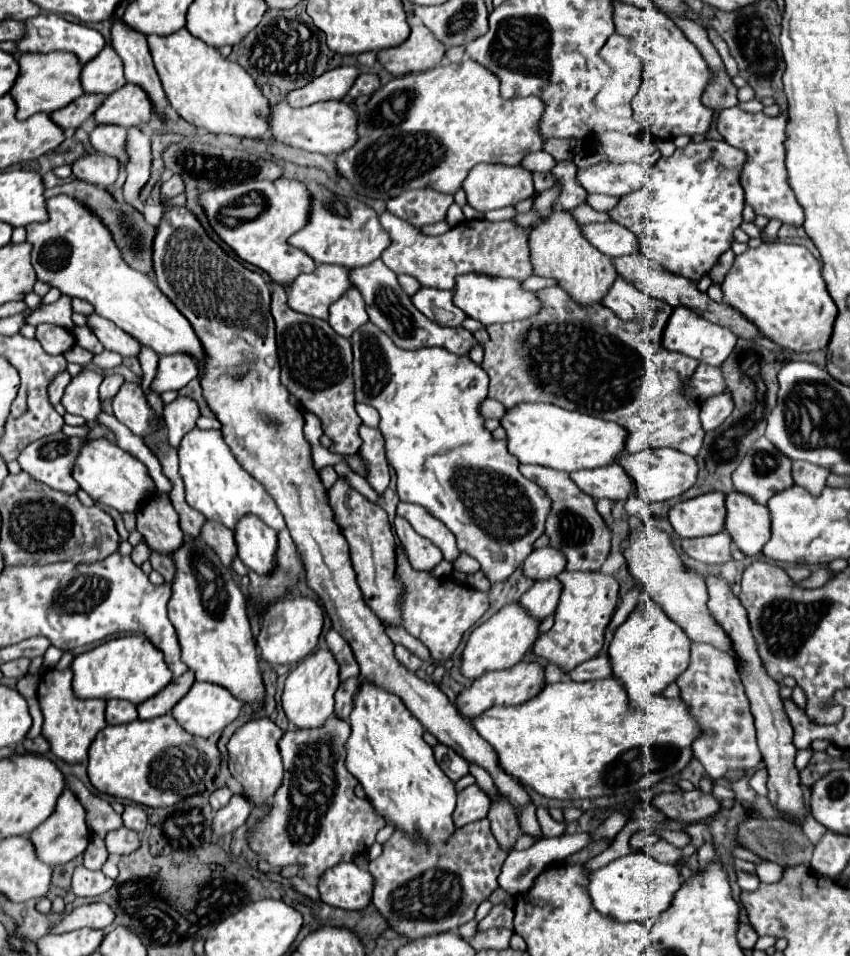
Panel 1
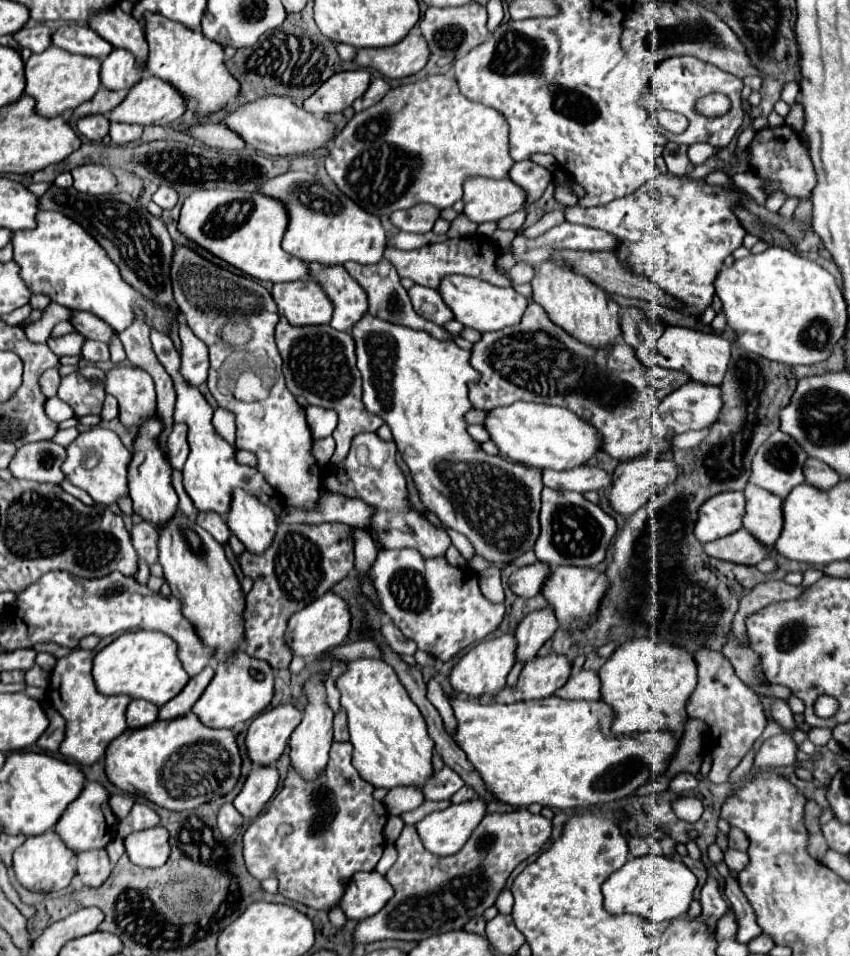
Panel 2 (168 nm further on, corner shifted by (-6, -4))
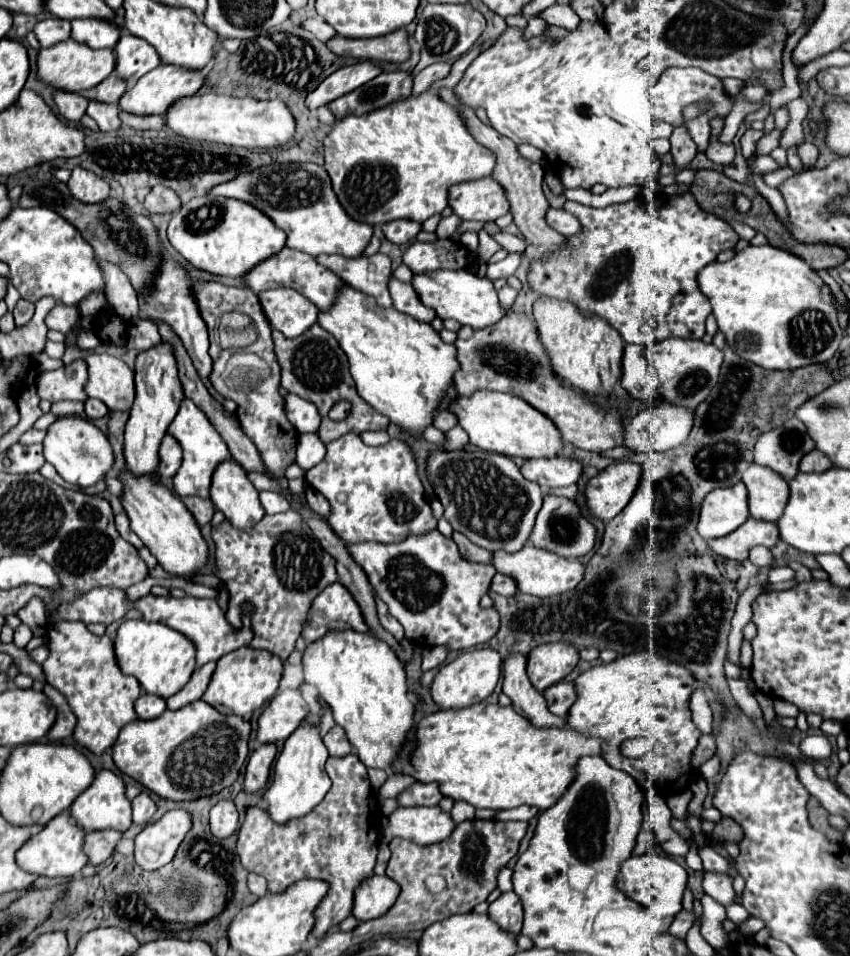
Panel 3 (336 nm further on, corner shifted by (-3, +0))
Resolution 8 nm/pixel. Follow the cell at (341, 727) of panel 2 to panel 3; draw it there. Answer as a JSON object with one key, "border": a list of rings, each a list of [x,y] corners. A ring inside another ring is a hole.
{"border":[[[333,725],[329,729],[329,733],[323,737],[327,749],[329,749],[329,755],[335,755],[335,757],[343,757],[347,753],[351,753],[351,745],[347,741],[347,735],[345,731],[341,729],[341,725]]]}

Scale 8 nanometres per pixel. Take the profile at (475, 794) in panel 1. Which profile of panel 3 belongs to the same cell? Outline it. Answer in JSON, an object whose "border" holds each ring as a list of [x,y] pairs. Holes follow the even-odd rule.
{"border":[[[399,807],[395,813],[389,815],[389,825],[383,829],[383,837],[385,841],[391,841],[393,837],[405,837],[417,845],[435,845],[437,841],[445,841],[445,837],[449,837],[449,833],[453,833],[453,829],[457,827],[457,823],[453,821],[451,813],[441,811],[441,807]]]}

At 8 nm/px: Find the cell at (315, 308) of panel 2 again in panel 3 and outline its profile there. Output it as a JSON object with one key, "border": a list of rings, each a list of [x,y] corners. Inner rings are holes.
{"border":[[[293,289],[261,291],[259,301],[271,327],[279,329],[285,337],[299,337],[319,317],[317,305]]]}

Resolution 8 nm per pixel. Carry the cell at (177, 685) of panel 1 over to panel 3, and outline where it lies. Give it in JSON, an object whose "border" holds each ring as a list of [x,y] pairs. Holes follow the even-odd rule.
{"border":[[[213,661],[205,663],[203,667],[197,667],[193,671],[193,677],[189,679],[189,683],[181,691],[177,691],[173,697],[167,699],[167,709],[181,709],[181,707],[201,699],[201,695],[205,693],[207,685],[209,685],[209,679],[211,679],[213,671],[215,671],[215,663]]]}

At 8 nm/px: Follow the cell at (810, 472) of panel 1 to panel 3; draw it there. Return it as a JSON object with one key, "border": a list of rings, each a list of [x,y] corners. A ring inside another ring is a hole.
{"border":[[[817,449],[809,451],[809,453],[801,459],[801,463],[799,463],[799,469],[801,469],[803,473],[823,473],[823,471],[829,471],[831,467],[833,467],[831,461],[829,461],[821,451],[817,451]]]}

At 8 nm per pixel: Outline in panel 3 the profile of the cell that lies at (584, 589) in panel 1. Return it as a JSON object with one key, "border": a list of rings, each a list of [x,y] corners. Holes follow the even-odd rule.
{"border":[[[529,543],[517,553],[495,551],[493,553],[493,567],[497,569],[497,573],[511,575],[517,581],[517,587],[521,589],[521,593],[535,595],[535,597],[555,597],[555,595],[561,595],[569,589],[575,589],[583,581],[583,575],[585,575],[583,563],[557,557],[555,553],[549,553],[545,549],[537,549]]]}

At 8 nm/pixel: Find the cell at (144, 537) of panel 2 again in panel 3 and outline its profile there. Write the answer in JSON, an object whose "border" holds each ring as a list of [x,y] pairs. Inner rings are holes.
{"border":[[[121,513],[121,515],[117,515],[115,517],[115,521],[117,521],[117,531],[121,533],[121,537],[125,539],[125,541],[129,541],[133,547],[137,547],[137,549],[141,549],[143,547],[143,543],[141,543],[141,539],[131,531],[131,525],[129,525],[129,517],[125,515],[125,513]]]}

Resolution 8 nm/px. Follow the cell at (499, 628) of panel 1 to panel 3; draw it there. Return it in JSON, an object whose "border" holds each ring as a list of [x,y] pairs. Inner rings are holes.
{"border":[[[483,647],[483,649],[467,651],[467,653],[461,653],[455,661],[451,661],[439,669],[439,673],[435,675],[433,685],[431,685],[431,695],[441,709],[467,707],[467,705],[473,705],[473,703],[489,697],[493,693],[499,677],[501,677],[501,655],[495,649]]]}

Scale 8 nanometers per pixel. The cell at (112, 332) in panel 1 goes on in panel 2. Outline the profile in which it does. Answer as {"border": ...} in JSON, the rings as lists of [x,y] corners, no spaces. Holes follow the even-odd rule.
{"border":[[[72,311],[70,323],[86,339],[98,339],[98,341],[110,343],[112,329],[104,321],[100,321],[98,317],[92,317],[92,313],[76,313],[76,311]]]}

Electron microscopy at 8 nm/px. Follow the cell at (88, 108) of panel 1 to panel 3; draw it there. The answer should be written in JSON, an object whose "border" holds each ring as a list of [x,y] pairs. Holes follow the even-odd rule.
{"border":[[[109,75],[105,81],[101,81],[99,85],[95,85],[89,91],[81,91],[79,95],[83,95],[85,99],[93,99],[93,101],[105,101],[105,103],[117,103],[121,99],[121,95],[125,93],[127,83],[123,79],[119,79],[117,75]]]}

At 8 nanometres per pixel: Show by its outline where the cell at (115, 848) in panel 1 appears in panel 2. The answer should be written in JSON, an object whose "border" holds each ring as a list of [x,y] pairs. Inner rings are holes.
{"border":[[[162,825],[128,835],[124,845],[130,861],[138,867],[156,869],[162,867],[170,857],[170,833]]]}

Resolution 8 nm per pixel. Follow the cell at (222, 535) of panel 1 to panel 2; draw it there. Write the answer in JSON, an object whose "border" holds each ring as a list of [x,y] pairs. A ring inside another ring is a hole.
{"border":[[[200,511],[198,517],[196,517],[196,523],[206,529],[218,543],[226,543],[228,537],[230,537],[230,529],[226,525],[226,519],[218,513],[212,513],[212,511]]]}

